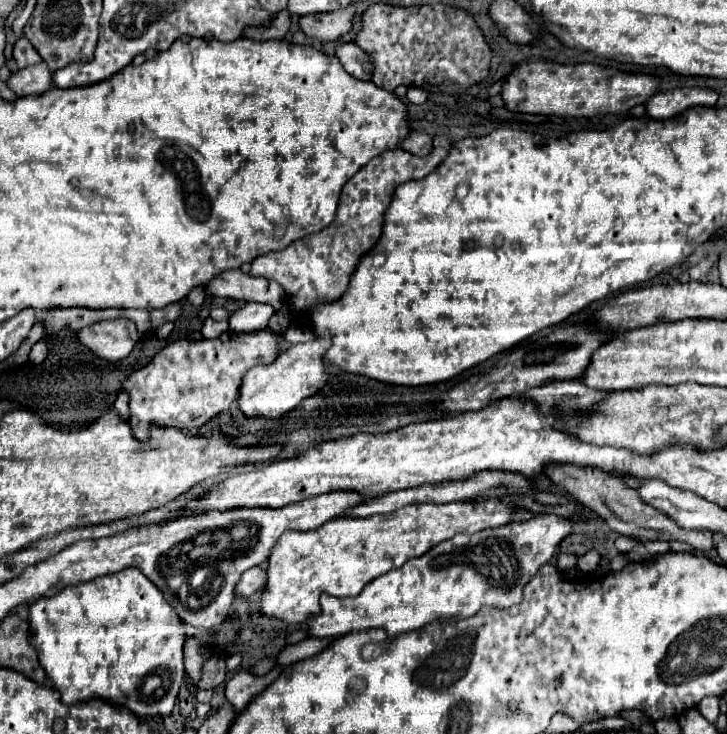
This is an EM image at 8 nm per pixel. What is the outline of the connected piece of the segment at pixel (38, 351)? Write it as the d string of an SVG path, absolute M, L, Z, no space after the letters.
M40 339L38 343L32 345L32 351L30 351L30 361L32 363L42 363L44 357L48 353L48 345L46 345L46 339Z

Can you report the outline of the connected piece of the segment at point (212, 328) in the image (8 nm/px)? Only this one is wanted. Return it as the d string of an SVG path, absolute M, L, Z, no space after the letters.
M212 317L206 319L206 329L204 329L204 337L218 337L222 333L228 331L228 323L226 321L214 321Z

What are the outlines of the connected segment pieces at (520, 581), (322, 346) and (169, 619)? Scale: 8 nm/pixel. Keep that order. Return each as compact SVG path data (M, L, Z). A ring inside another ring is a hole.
M538 515L528 521L514 521L502 529L486 529L476 535L458 535L442 541L418 559L374 579L358 597L336 599L320 595L322 611L308 619L308 637L338 637L350 631L384 629L390 637L410 633L434 619L466 619L482 605L508 609L522 601L522 589L534 573L548 563L560 541L574 529L574 519L560 515Z
M314 339L310 343L298 343L290 345L284 353L276 357L270 365L260 365L258 369L250 369L242 381L240 389L240 411L244 415L252 417L270 417L278 419L284 413L296 409L302 399L314 395L318 389L322 389L328 381L328 373L322 365L322 355L330 347L330 341L326 339Z
M128 567L118 573L100 575L94 581L66 585L66 589L52 597L38 597L28 605L28 623L38 661L64 703L100 697L126 705L138 717L168 715L172 711L184 675L182 649L186 633L174 607L166 603L160 589L140 569Z

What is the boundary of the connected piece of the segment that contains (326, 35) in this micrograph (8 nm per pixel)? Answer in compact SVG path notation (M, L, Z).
M346 7L330 13L304 15L300 17L298 27L302 29L304 35L314 37L318 41L336 41L342 33L350 31L352 15L354 15L354 7Z

